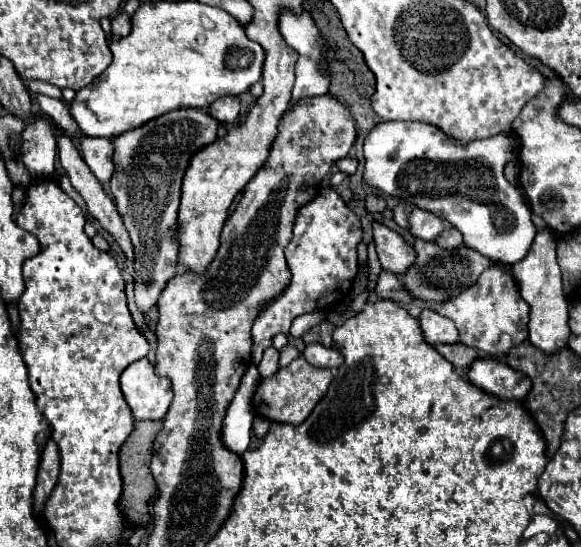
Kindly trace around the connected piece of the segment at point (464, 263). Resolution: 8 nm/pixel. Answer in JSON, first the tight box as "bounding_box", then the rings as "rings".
{"bounding_box":[403,239,493,301],"rings":[[[421,239],[415,241],[415,251],[417,251],[417,261],[409,269],[409,273],[403,277],[403,283],[411,295],[417,295],[419,299],[429,299],[429,301],[445,301],[451,299],[453,295],[461,293],[465,287],[473,285],[477,277],[493,265],[493,261],[485,259],[483,255],[477,255],[477,251],[469,247],[459,247],[457,251],[445,251],[435,243],[425,243]]]}

